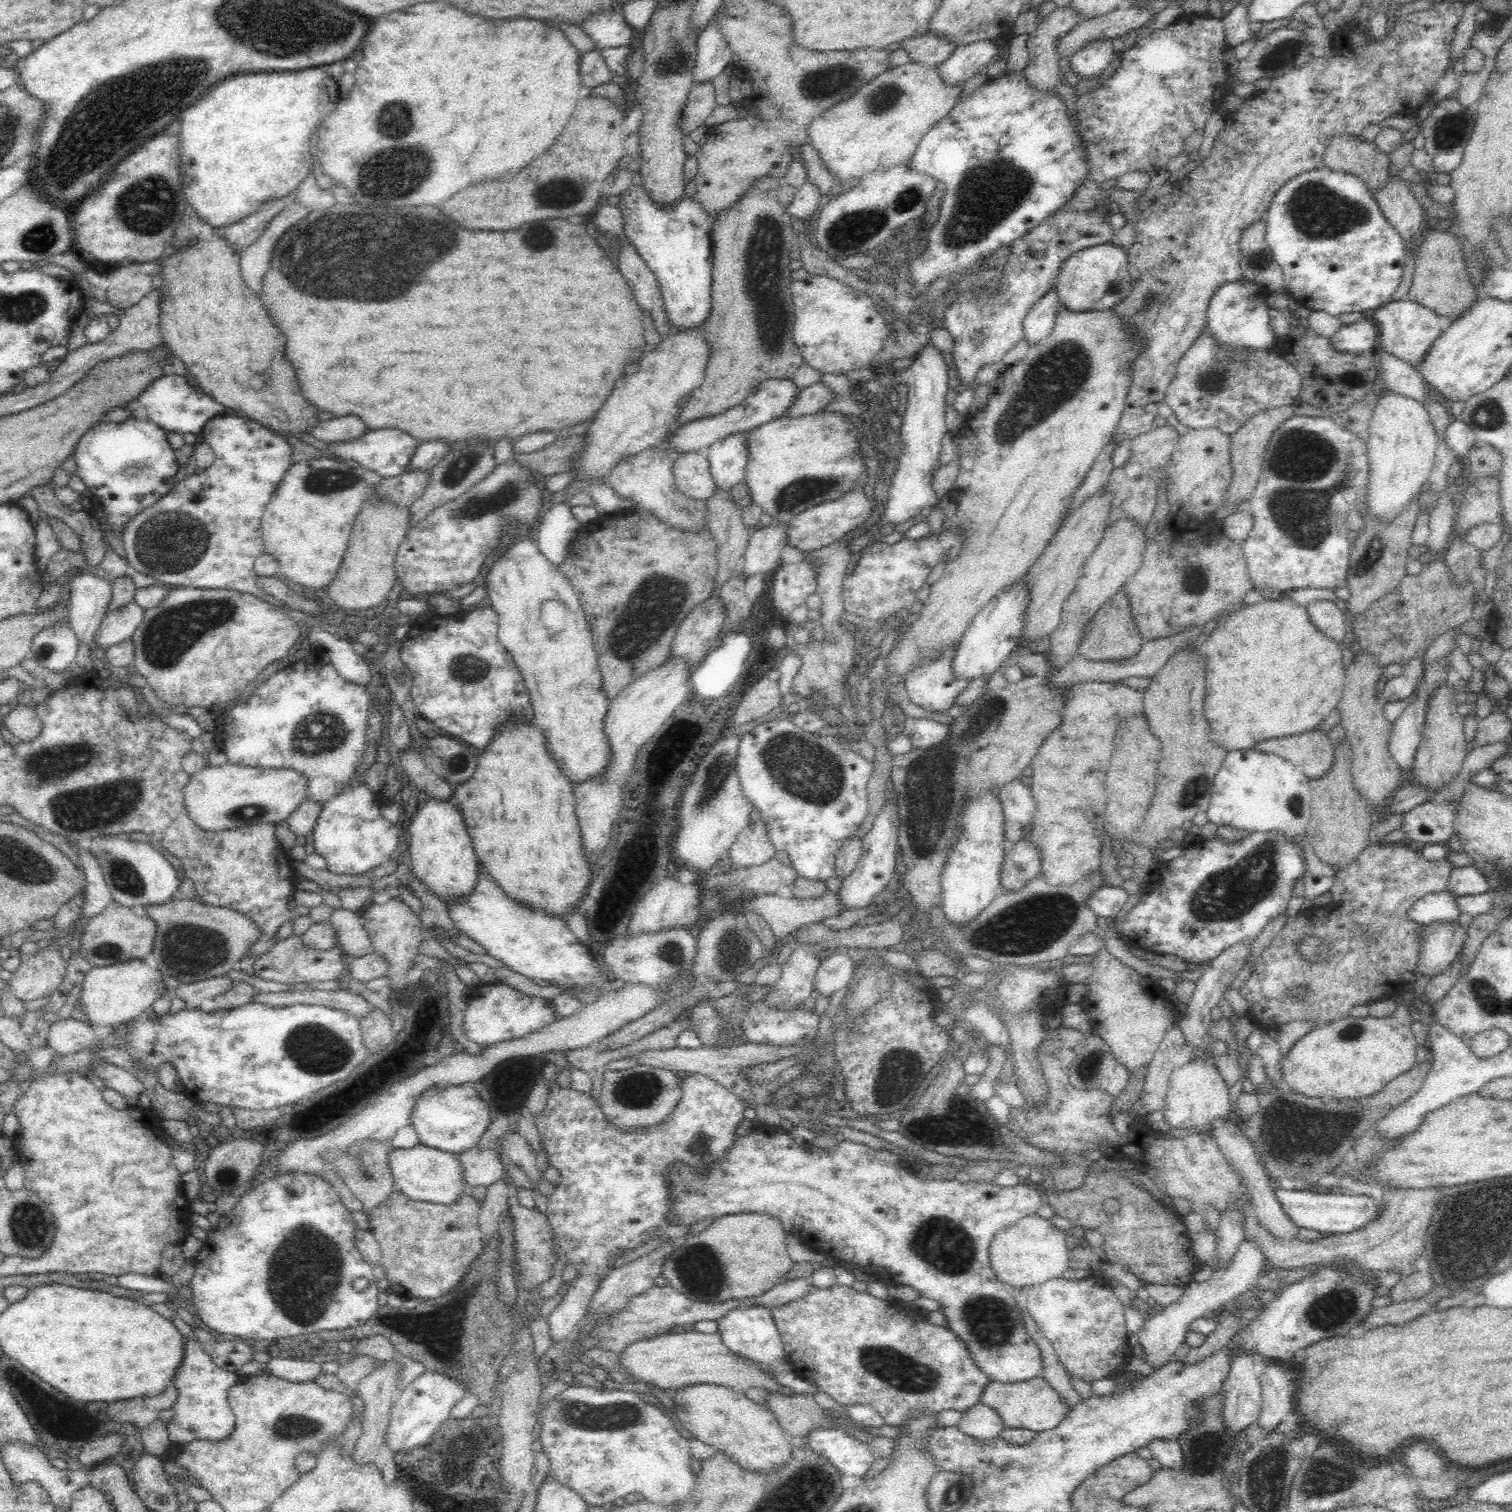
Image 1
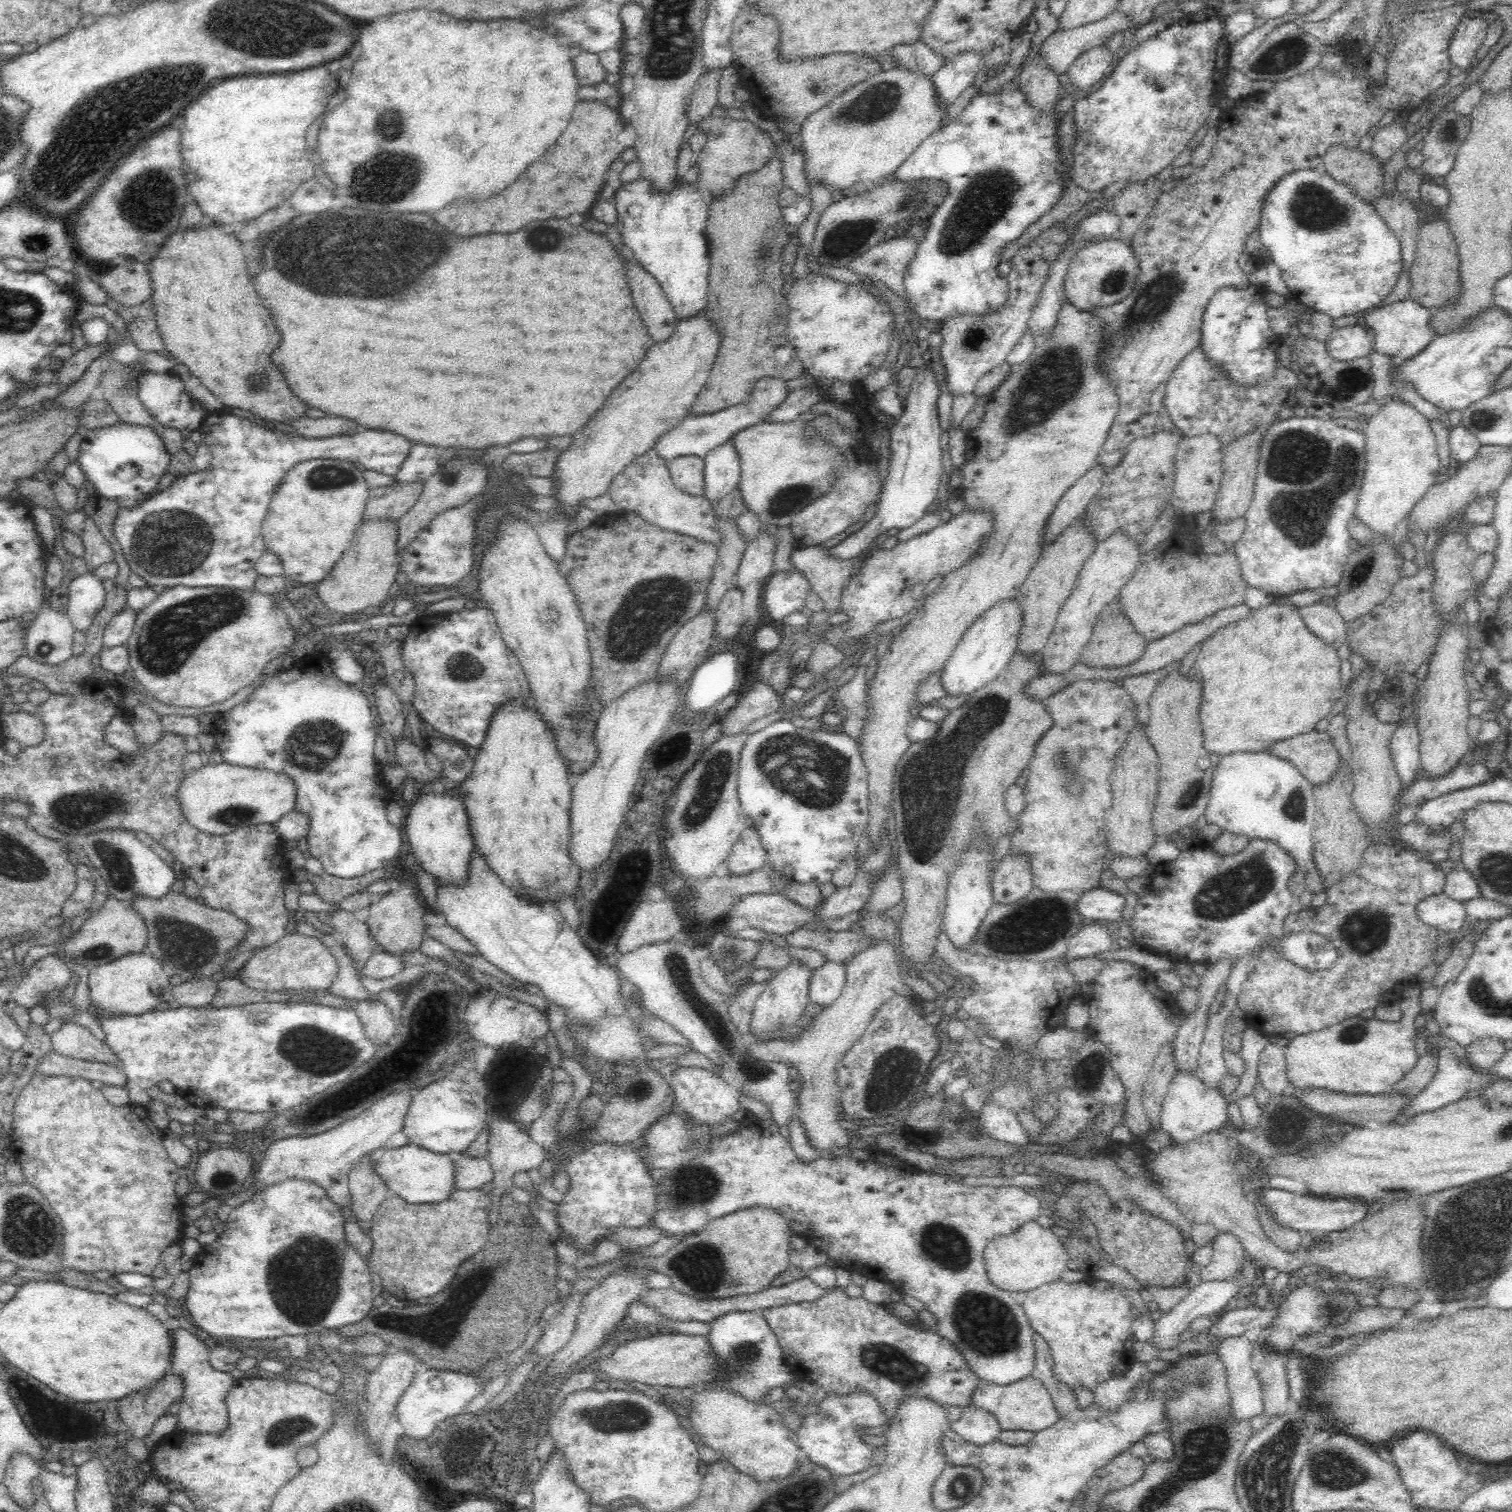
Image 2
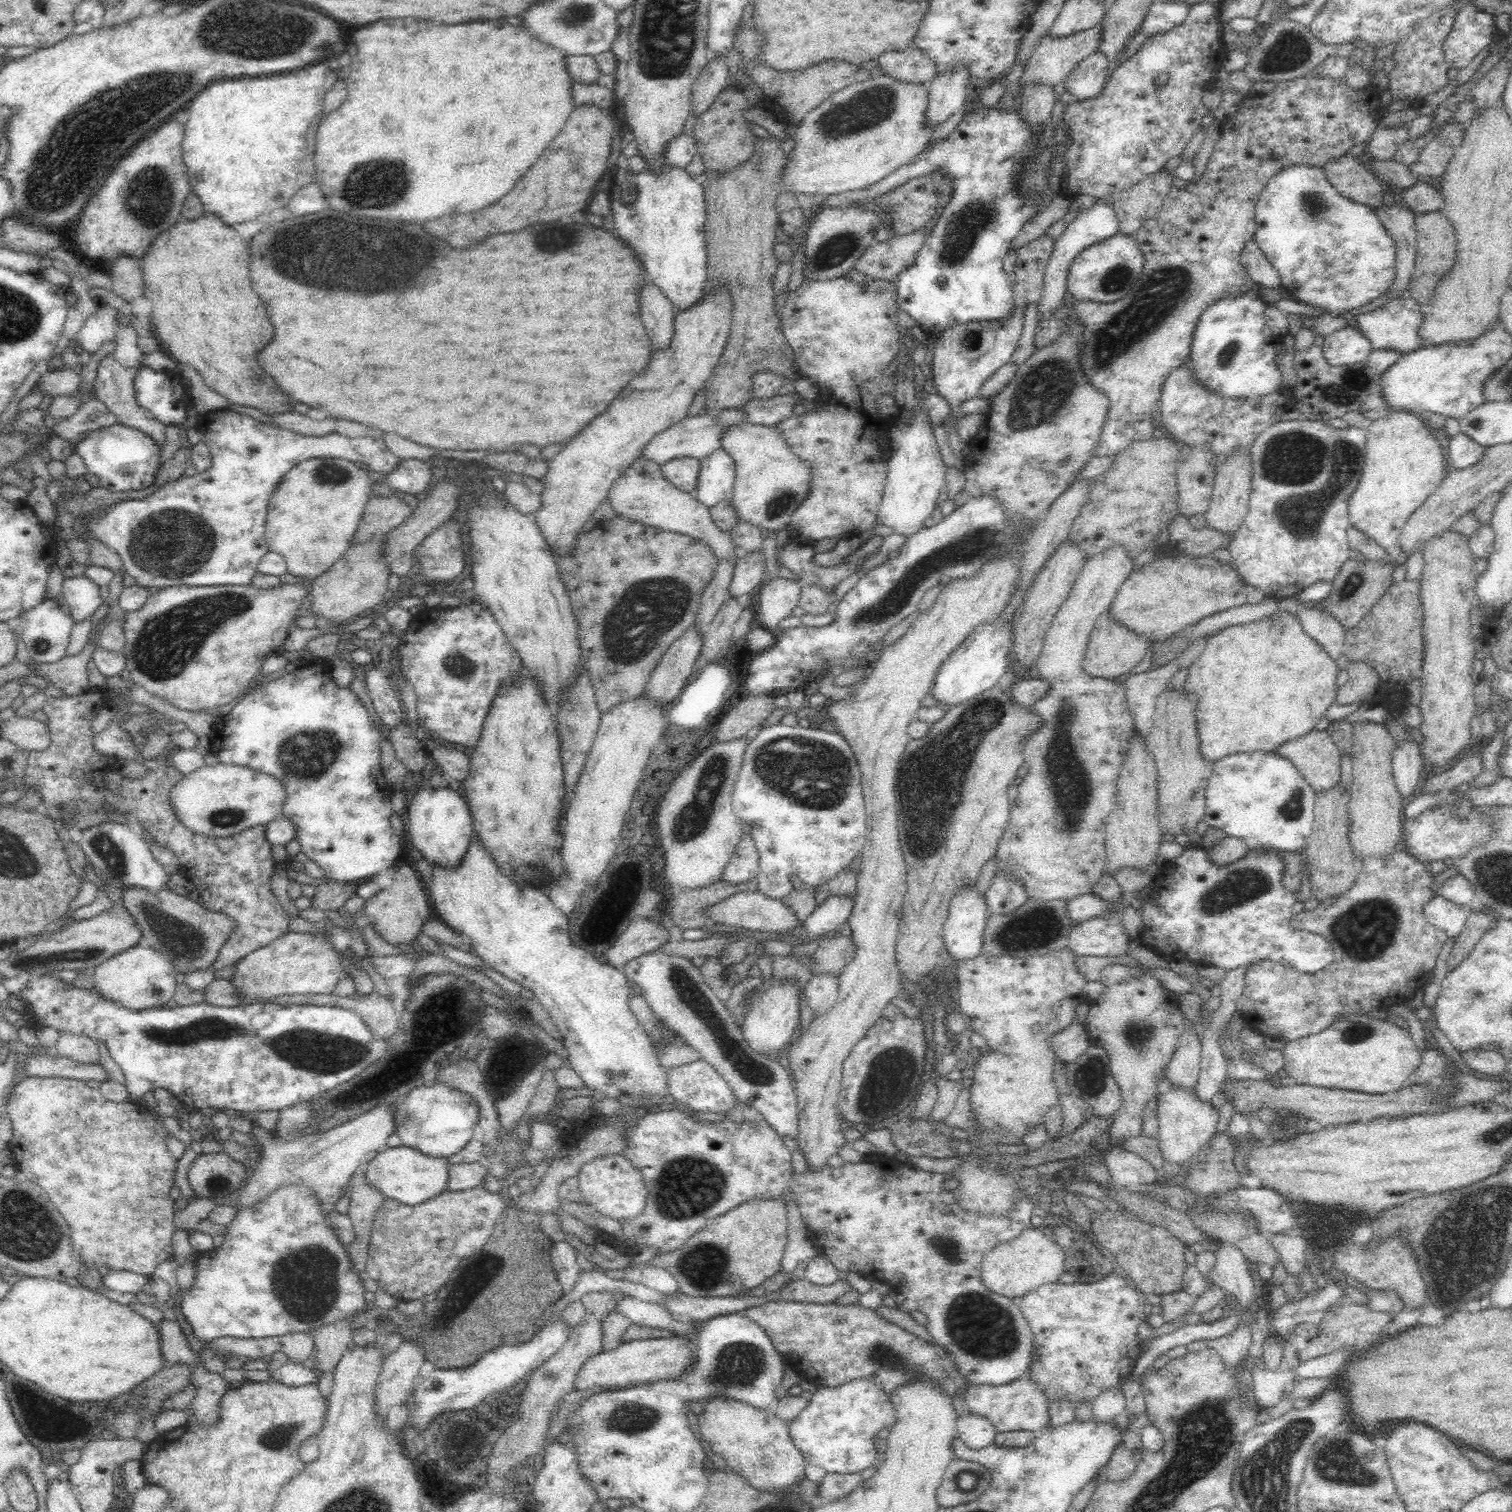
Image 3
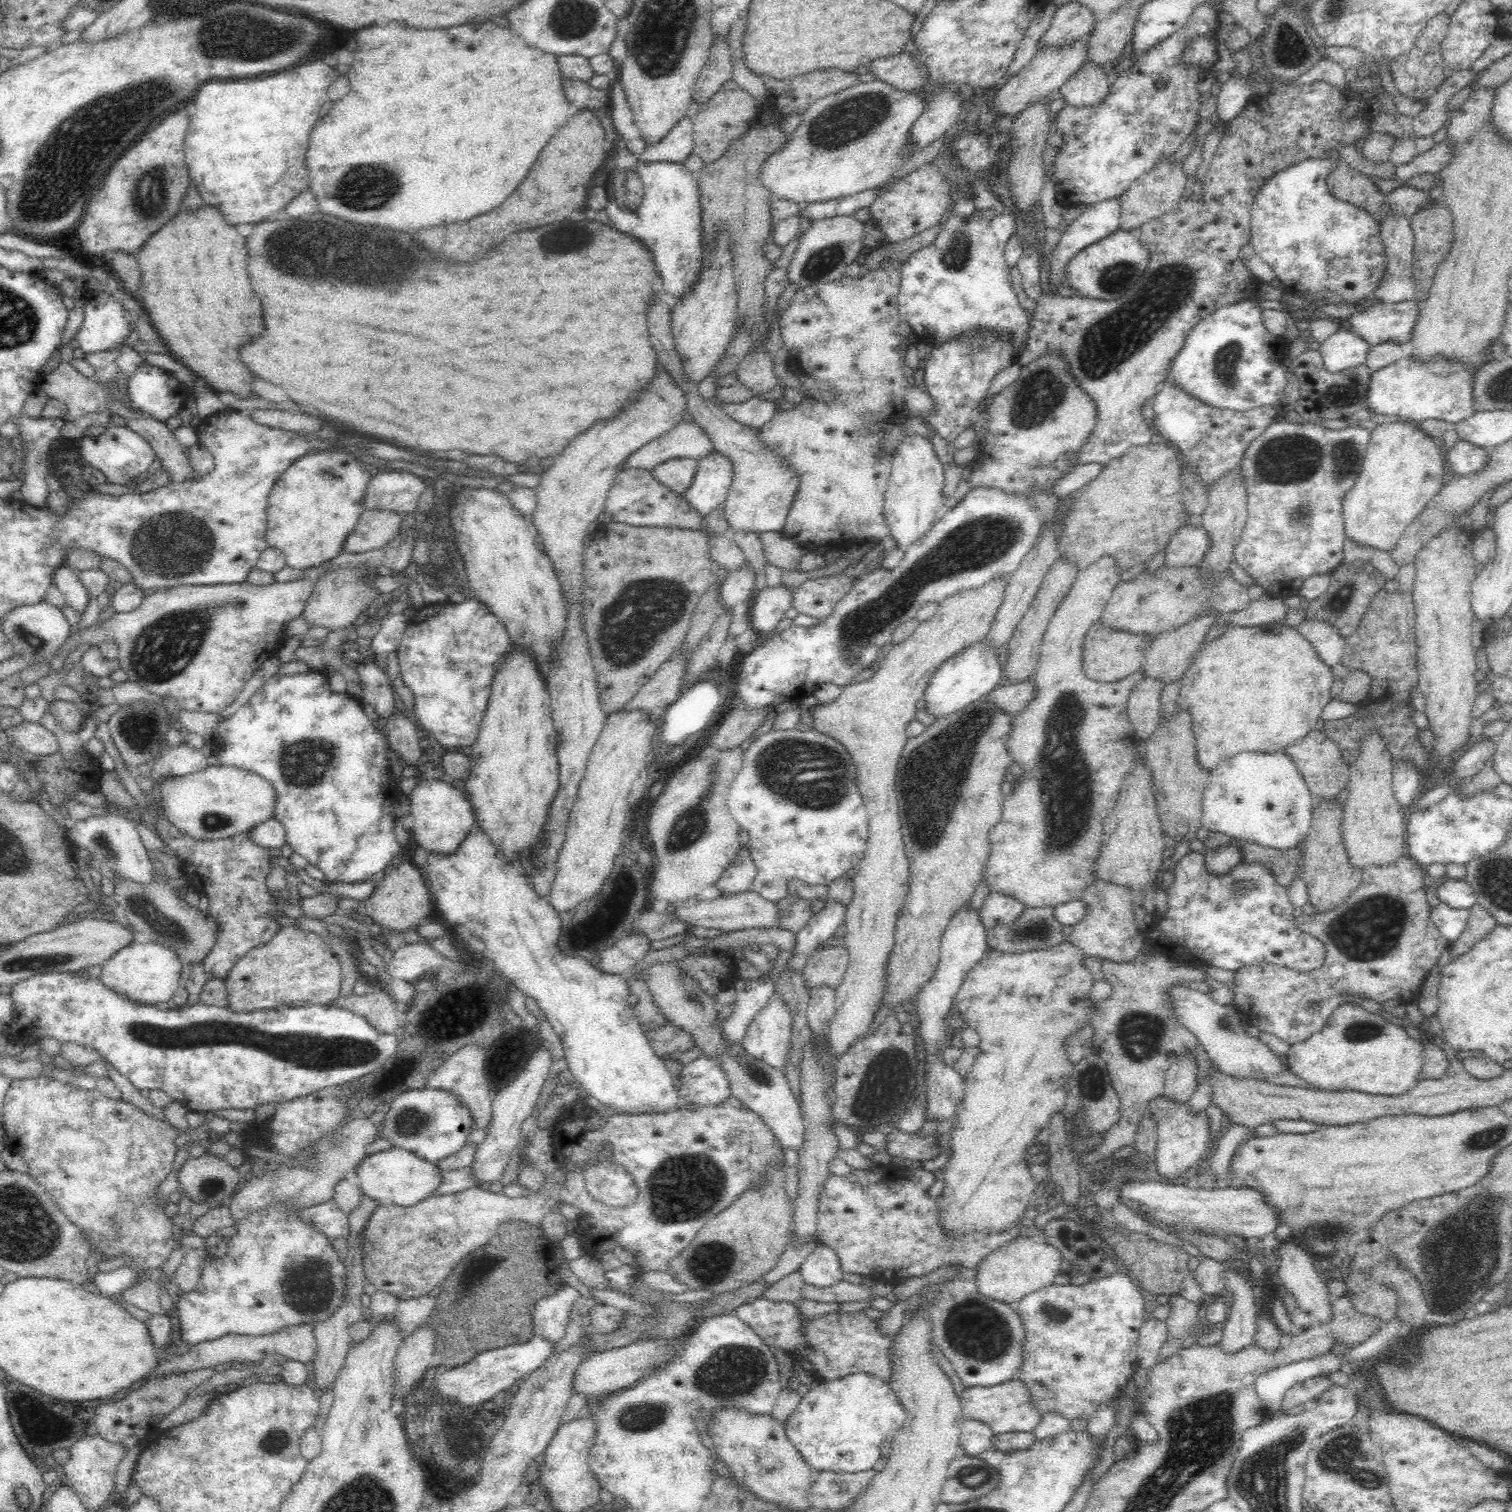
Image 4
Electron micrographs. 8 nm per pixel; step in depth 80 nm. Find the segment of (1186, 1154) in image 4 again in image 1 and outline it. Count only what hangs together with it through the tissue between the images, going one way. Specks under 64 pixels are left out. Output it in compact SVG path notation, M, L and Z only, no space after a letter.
M1201 1051L1186 1064L1176 1066L1171 1072L1166 1092L1163 1115L1172 1128L1186 1130L1202 1130L1210 1126L1214 1120L1224 1118L1232 1113L1230 1107L1230 1091L1221 1079L1219 1069L1213 1066L1207 1058L1203 1058Z

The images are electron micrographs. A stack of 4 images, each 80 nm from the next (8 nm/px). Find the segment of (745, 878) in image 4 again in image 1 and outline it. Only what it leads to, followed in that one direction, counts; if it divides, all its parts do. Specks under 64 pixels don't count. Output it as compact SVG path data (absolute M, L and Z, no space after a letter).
M762 819L748 824L729 850L729 858L734 869L748 868L764 862L777 855L774 845L770 842L766 823Z

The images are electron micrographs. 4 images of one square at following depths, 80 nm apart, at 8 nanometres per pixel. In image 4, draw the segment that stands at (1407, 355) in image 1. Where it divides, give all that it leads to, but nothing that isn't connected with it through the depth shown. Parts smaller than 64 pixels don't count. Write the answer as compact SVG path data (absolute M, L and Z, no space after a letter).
M1415 300L1377 303L1349 317L1350 330L1370 346L1380 343L1408 343L1419 321L1419 305Z

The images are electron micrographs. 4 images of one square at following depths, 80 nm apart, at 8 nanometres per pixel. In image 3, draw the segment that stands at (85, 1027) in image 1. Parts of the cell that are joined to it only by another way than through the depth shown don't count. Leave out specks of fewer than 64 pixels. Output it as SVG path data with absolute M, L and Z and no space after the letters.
M60 1033L53 1052L66 1058L71 1058L74 1062L96 1064L100 1060L97 1041L88 1038L83 1034Z

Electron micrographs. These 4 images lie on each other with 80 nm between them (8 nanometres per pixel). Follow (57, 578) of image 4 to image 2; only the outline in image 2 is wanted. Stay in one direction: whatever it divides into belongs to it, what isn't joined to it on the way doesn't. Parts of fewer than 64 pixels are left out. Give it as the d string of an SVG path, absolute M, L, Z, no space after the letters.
M91 572L72 579L65 613L75 629L87 632L96 613L104 606L106 595L102 581Z

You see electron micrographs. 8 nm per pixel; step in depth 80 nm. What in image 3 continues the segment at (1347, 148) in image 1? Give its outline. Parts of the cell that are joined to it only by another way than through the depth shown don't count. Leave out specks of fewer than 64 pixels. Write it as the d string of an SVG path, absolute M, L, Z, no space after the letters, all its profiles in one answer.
M1338 156L1323 166L1327 181L1335 190L1359 207L1366 205L1376 210L1382 204L1384 183L1365 166L1360 157Z

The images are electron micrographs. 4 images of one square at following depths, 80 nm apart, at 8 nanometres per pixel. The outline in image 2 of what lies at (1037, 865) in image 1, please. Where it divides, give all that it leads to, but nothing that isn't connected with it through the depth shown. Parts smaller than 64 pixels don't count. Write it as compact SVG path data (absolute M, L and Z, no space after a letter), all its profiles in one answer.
M1010 854L1002 858L992 877L994 903L1012 904L1022 900L1033 888L1029 854Z

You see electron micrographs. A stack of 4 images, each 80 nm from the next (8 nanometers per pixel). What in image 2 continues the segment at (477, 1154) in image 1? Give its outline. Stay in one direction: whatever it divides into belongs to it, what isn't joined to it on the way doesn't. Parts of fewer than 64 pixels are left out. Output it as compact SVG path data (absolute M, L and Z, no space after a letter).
M463 1153L453 1158L456 1189L480 1189L493 1180L494 1171L487 1157L474 1158Z

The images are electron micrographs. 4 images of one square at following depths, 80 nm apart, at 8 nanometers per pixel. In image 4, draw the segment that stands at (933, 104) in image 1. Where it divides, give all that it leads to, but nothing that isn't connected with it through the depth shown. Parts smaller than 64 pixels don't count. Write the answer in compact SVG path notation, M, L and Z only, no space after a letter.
M876 78L819 98L801 114L799 126L785 145L763 162L759 176L761 185L771 192L772 198L807 205L848 198L883 184L912 156L908 133L912 123L923 113L928 95L923 89L898 90Z

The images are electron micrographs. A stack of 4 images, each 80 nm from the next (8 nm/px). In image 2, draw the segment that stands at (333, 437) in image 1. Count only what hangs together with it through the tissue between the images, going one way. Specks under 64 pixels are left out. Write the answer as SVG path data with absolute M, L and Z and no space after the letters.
M340 416L334 418L310 418L298 417L291 422L292 428L303 437L326 438L336 435L344 435L344 428L354 428L354 420L344 420Z

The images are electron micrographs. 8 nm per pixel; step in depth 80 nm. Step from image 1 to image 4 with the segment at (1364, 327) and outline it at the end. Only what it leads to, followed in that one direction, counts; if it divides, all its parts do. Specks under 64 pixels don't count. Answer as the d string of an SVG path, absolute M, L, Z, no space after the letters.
M1340 330L1319 344L1319 351L1328 372L1340 372L1365 364L1371 346L1351 330Z

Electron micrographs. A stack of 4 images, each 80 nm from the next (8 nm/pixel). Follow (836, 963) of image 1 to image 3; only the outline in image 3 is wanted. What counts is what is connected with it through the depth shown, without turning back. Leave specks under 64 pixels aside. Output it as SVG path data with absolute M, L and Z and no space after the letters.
M824 972L824 974L814 974L806 982L804 987L805 999L809 1007L813 1010L813 1015L820 1016L836 1004L838 996L838 974Z

